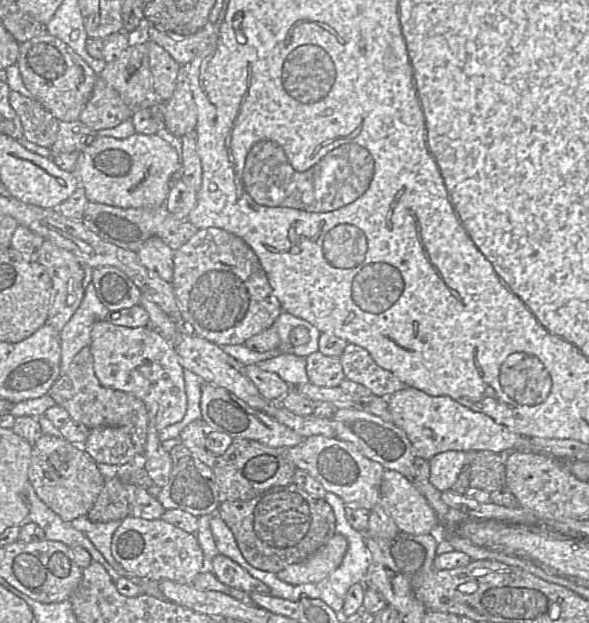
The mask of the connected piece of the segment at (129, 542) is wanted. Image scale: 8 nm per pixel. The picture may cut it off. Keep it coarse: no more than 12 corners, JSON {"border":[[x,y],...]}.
{"border":[[121,520],[111,553],[155,583],[192,585],[209,569],[195,534]]}

